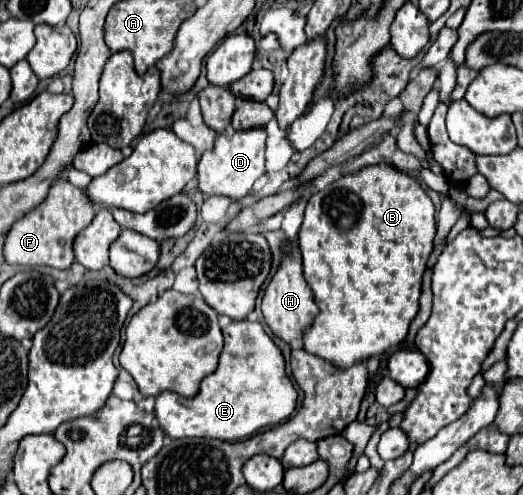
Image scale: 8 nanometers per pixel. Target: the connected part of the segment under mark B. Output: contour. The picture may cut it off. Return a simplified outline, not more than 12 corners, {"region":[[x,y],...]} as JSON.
{"region":[[385,163],[307,201],[303,349],[383,355],[419,313],[435,207]]}

